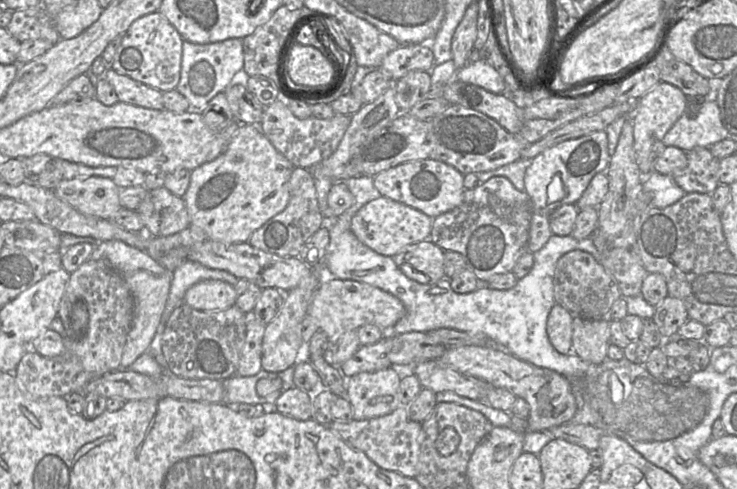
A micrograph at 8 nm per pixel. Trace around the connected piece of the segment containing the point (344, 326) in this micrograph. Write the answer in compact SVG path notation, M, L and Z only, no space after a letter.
M326 278L320 283L309 304L307 316L316 320L331 344L337 344L342 335L351 330L373 324L389 331L405 314L403 303L394 295L368 284L353 280Z

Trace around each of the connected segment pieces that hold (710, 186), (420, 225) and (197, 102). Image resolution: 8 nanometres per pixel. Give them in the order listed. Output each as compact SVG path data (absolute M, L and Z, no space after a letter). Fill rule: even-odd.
M706 147L685 152L687 152L687 166L681 172L673 173L673 180L686 193L712 194L720 184L718 180L720 160Z
M381 195L358 210L351 220L351 231L362 244L376 253L394 257L404 247L429 239L432 222L431 217L419 210Z
M240 38L209 44L197 44L184 40L180 80L176 90L189 101L192 110L204 113L209 101L226 90L236 73L243 69L243 65L243 42Z

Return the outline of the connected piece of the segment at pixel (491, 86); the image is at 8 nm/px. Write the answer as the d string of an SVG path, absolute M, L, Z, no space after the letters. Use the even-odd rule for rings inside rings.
M481 59L458 69L455 78L495 94L502 94L505 89L504 79L497 70Z

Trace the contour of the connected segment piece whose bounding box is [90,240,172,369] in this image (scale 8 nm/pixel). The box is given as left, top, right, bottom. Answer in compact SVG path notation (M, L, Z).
M121 240L99 242L92 251L90 259L102 260L111 265L123 276L133 294L135 302L134 318L127 335L120 365L122 369L128 369L150 347L169 296L172 273L157 263L146 252Z

